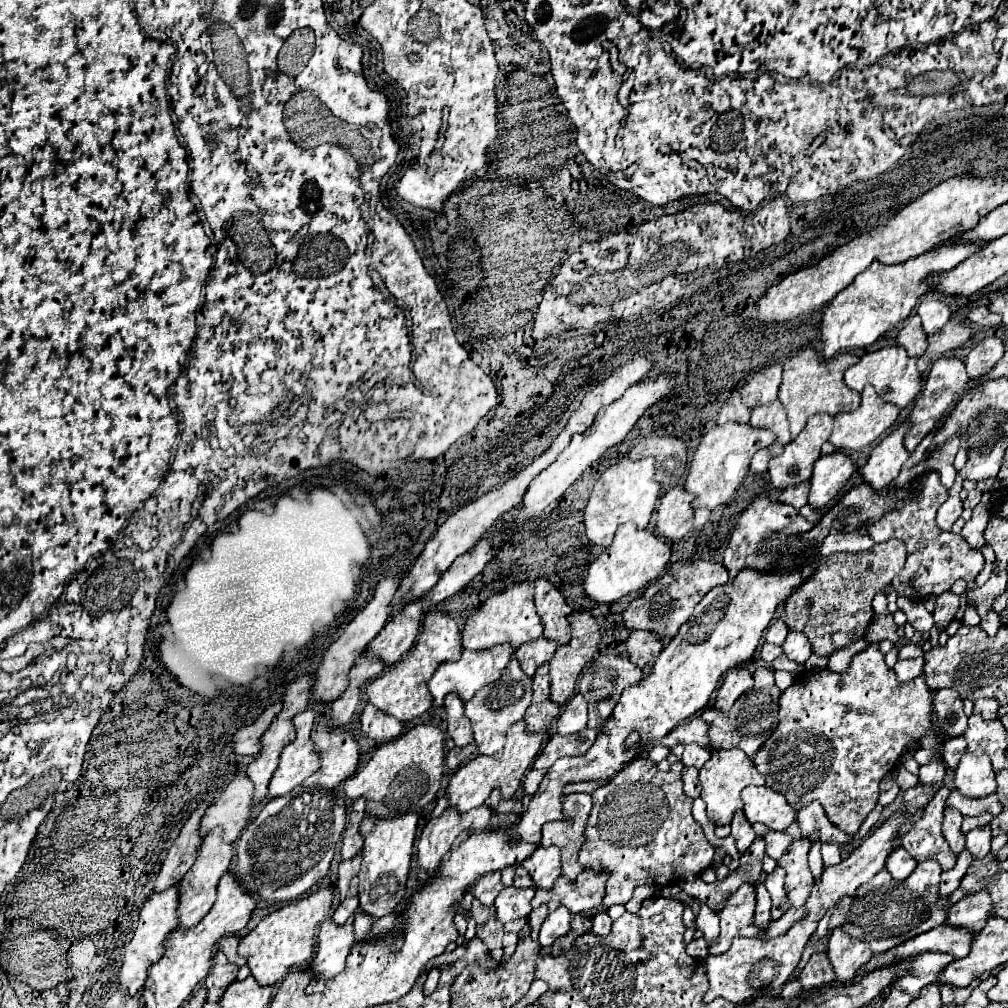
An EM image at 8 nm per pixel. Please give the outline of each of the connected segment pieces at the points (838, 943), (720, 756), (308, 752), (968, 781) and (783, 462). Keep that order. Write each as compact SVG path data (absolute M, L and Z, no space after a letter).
M835 928L827 944L827 956L833 964L835 978L841 984L847 984L857 976L859 968L871 960L873 952L867 944L853 940L841 928Z
M737 748L713 752L709 762L699 770L699 780L701 780L701 786L703 786L701 798L707 804L707 818L715 824L731 824L735 810L743 806L743 802L739 798L739 792L745 786L751 786L751 784L763 786L765 784L765 776L757 772L753 760L747 758L745 752L741 752Z
M307 708L305 712L299 712L293 718L293 726L295 726L295 740L283 748L281 752L281 762L269 782L269 798L277 798L277 796L287 796L287 792L291 792L295 786L301 786L305 778L309 778L313 772L317 772L319 768L319 758L315 754L315 748L311 744L311 730L313 730L313 710Z
M965 752L955 768L955 788L963 796L981 798L995 792L995 772L985 752Z
M815 414L809 418L801 434L789 442L781 456L771 458L769 478L777 490L801 484L811 478L813 462L819 458L823 442L833 430L833 416Z

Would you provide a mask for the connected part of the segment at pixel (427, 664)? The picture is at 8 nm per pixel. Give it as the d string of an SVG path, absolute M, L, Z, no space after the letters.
M429 612L423 620L423 632L417 636L413 648L399 660L393 670L375 678L375 682L367 684L365 696L369 702L387 716L395 716L401 722L413 720L431 708L431 694L427 690L427 680L443 662L455 662L461 658L461 632L453 618L443 612Z

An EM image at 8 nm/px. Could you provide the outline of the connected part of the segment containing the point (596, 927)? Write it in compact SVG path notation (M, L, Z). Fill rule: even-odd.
M607 912L595 914L595 918L593 918L593 932L597 936L609 936L609 932L611 932L611 918L607 916Z

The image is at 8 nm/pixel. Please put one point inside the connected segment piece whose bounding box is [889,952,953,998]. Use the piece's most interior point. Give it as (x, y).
(924, 968)

